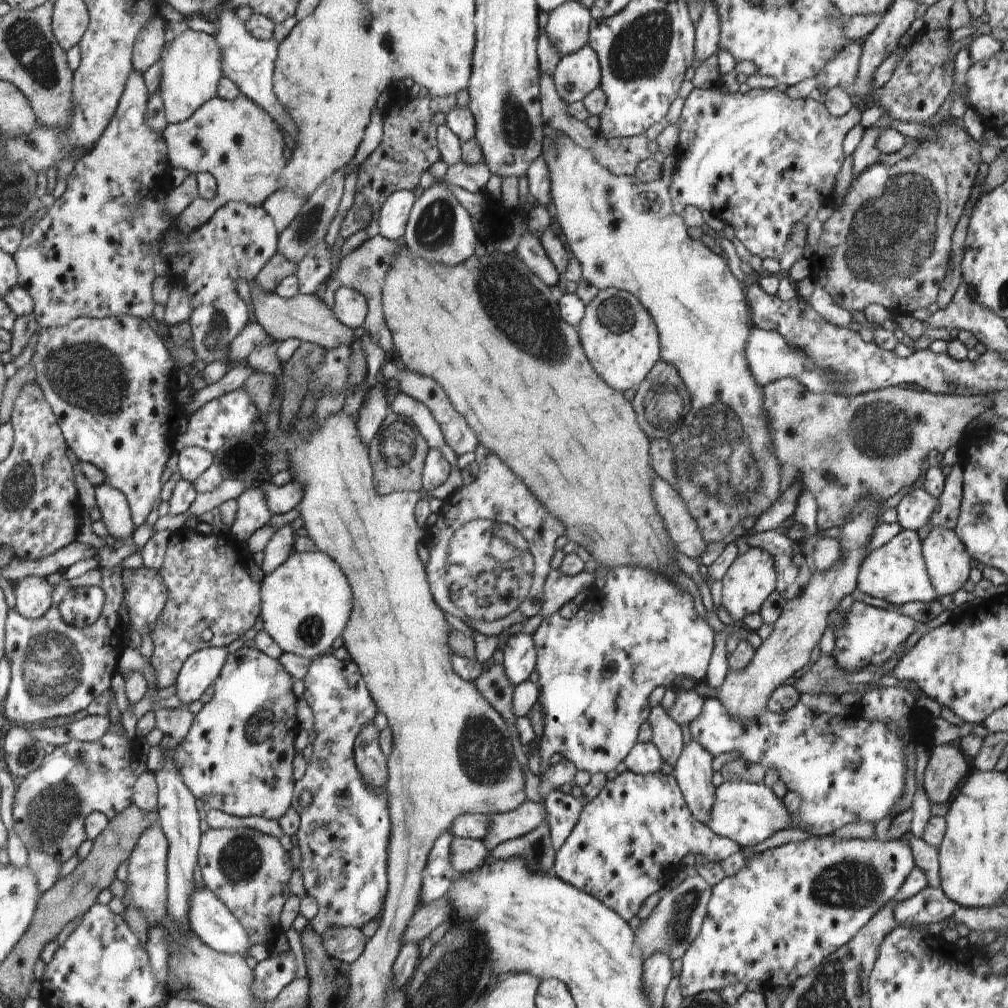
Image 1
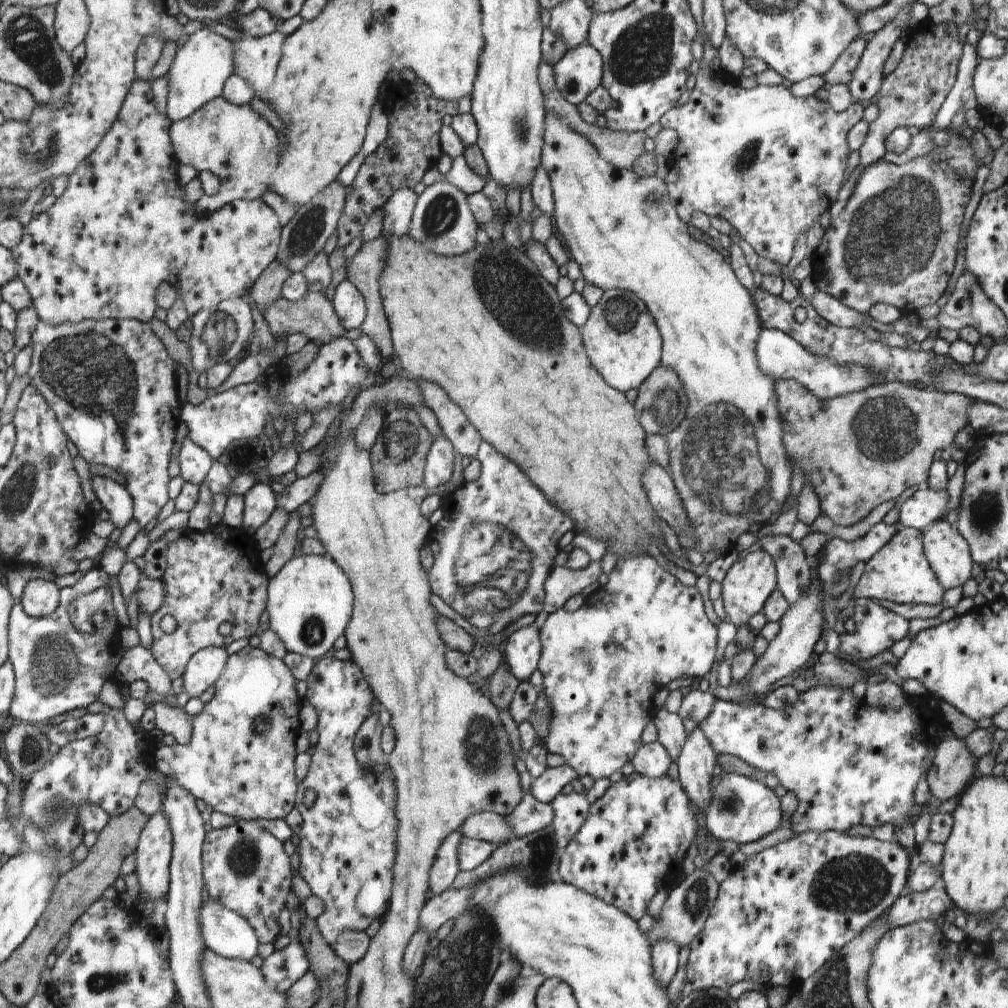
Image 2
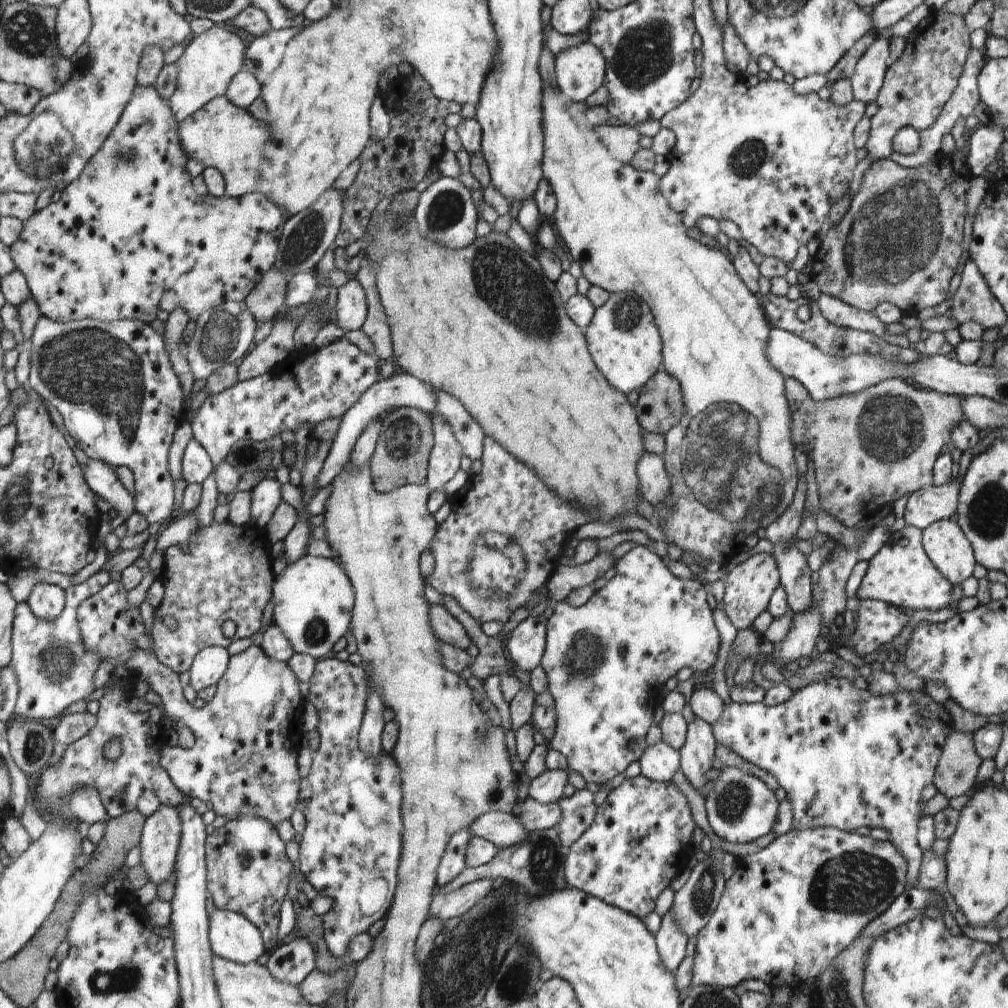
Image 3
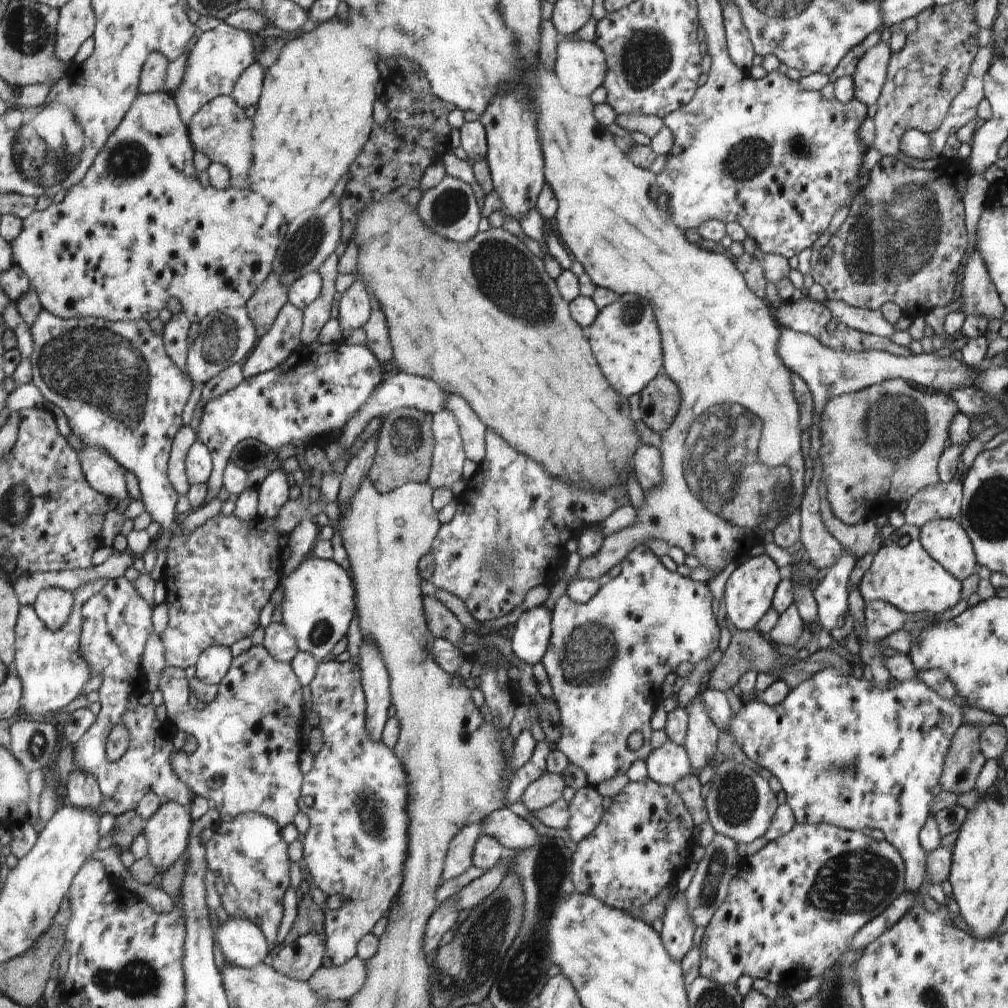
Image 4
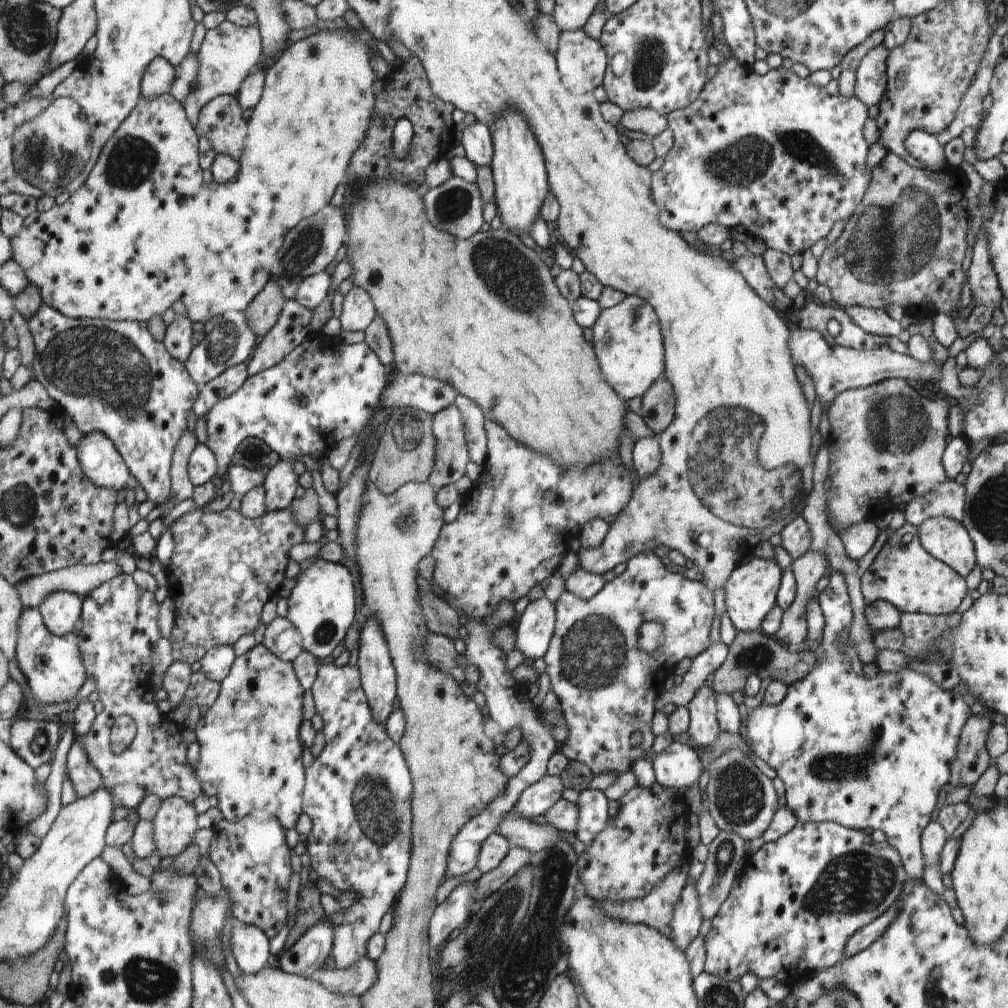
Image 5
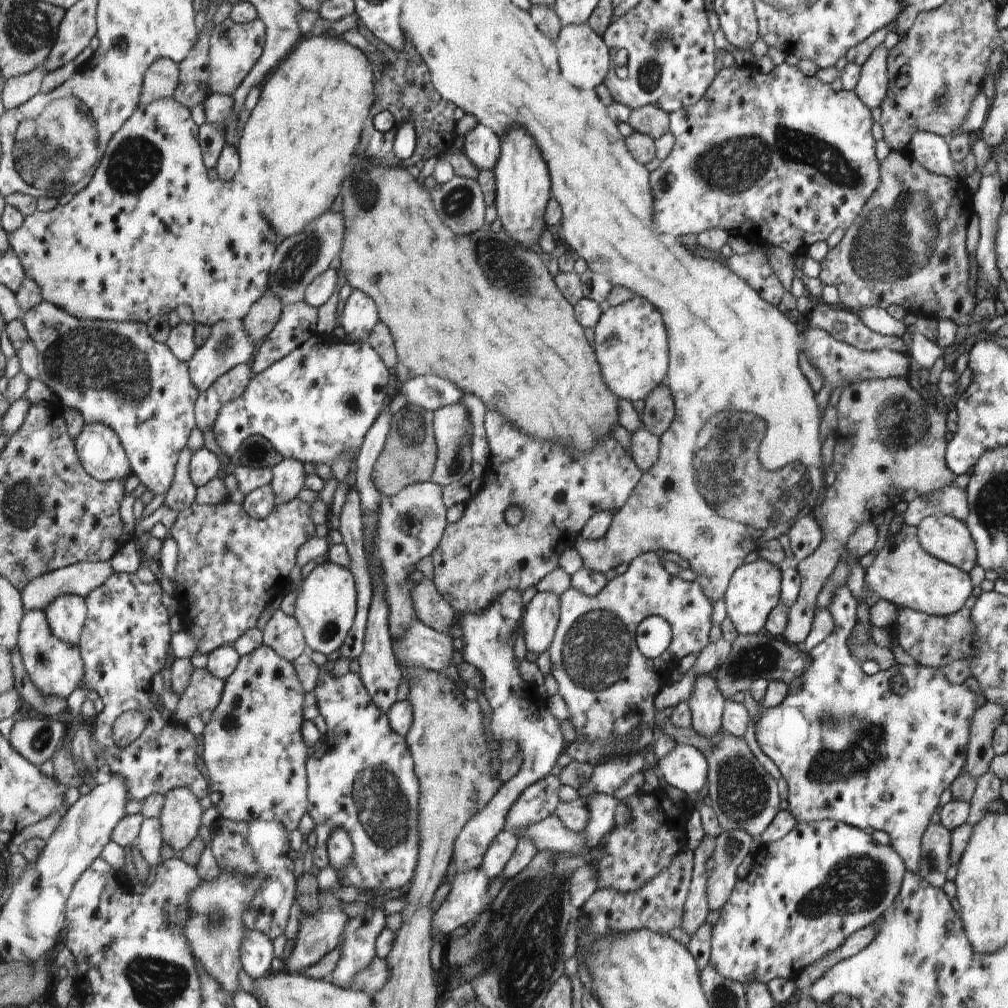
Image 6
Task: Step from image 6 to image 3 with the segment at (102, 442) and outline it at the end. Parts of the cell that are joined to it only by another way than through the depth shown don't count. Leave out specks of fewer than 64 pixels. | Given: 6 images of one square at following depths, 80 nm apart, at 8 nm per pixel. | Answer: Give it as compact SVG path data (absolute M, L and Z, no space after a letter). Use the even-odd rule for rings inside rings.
M89 459L84 465L84 475L87 476L88 487L108 501L122 518L128 518L136 512L135 498L124 488L120 478L116 476L116 470L108 462Z

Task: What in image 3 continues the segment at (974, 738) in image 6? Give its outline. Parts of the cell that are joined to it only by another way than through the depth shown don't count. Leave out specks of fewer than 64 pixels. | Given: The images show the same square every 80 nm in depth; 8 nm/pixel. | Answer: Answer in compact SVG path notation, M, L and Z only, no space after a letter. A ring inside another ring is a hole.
M953 730L944 742L942 754L940 754L940 762L936 766L936 774L934 774L934 786L938 789L938 793L944 794L946 798L954 798L962 795L970 795L975 787L975 779L977 772L981 766L982 758L978 756L974 742L972 742L972 732L957 732Z

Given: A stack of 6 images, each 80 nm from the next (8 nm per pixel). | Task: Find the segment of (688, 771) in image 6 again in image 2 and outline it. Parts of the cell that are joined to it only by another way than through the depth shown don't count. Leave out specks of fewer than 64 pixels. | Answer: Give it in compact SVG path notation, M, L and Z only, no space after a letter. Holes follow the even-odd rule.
M660 742L643 744L631 762L636 773L648 778L664 778L667 776L670 764L674 762Z

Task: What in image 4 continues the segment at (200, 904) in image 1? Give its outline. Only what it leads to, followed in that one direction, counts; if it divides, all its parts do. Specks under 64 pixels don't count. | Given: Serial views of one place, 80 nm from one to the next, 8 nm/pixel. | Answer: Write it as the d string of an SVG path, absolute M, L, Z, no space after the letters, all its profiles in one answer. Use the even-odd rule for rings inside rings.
M229 916L225 922L218 922L215 939L225 960L231 965L245 969L251 969L262 963L266 955L271 952L263 932L247 918Z

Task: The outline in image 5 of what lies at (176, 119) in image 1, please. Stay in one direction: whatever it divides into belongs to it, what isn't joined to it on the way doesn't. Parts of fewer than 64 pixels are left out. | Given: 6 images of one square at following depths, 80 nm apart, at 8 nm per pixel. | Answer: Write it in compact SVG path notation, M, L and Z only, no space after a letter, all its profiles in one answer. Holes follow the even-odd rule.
M224 21L214 28L207 30L206 37L198 50L198 78L196 78L196 92L184 100L183 106L187 110L188 120L192 125L198 124L200 112L208 102L221 95L236 95L245 79L259 65L263 55L263 36L258 26L236 26Z

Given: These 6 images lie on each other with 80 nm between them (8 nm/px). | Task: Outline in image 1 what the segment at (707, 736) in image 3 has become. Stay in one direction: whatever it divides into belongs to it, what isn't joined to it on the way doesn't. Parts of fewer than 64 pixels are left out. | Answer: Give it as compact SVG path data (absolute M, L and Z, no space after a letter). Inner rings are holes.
M690 740L671 772L679 783L691 813L705 825L711 820L716 802L716 790L712 785L713 758L698 741Z

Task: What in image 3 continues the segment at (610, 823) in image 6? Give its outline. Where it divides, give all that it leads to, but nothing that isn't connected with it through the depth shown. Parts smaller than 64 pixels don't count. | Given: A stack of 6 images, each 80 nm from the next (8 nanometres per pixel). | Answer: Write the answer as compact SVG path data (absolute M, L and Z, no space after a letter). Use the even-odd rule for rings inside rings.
M636 545L626 552L620 560L615 564L616 576L607 582L604 588L597 590L584 604L580 607L572 607L566 600L556 603L551 607L551 613L547 624L547 646L546 653L543 655L542 668L546 674L548 680L549 694L555 703L557 720L556 720L556 732L554 732L554 738L548 745L552 746L554 751L563 754L568 759L568 768L574 772L578 772L580 776L587 782L592 783L607 783L612 780L616 775L623 773L629 765L633 762L639 761L646 752L648 746L646 745L646 736L648 730L650 730L650 724L652 724L652 718L654 718L654 710L660 706L662 702L662 684L666 683L668 678L672 678L678 670L682 668L692 668L697 676L700 672L708 672L714 662L718 660L718 630L714 626L714 620L712 620L712 610L708 608L708 594L706 590L698 584L698 580L682 580L676 578L664 564L662 560L656 556L654 551L650 550L646 546ZM586 787L577 790L570 798L562 798L558 804L563 811L563 820L556 830L562 841L562 848L567 852L594 822L597 807L594 794Z

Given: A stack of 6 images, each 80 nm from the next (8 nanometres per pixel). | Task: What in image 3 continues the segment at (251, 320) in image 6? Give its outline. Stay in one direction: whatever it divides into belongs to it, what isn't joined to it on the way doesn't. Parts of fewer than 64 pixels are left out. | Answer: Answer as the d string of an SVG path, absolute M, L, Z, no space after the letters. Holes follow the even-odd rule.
M276 268L268 270L266 276L262 278L251 294L248 294L245 301L254 322L260 324L260 322L274 320L278 310L287 301L287 294L286 276L283 272Z

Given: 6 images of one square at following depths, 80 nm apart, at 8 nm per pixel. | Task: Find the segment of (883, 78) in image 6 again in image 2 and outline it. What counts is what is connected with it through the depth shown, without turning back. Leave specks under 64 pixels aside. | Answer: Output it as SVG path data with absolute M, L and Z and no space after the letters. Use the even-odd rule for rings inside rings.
M911 6L908 10L900 10L892 22L888 22L882 30L869 37L866 50L862 54L848 85L852 101L871 100L876 96L884 78L884 64L892 53L894 44L901 38L906 38L903 33L904 26L908 24Z

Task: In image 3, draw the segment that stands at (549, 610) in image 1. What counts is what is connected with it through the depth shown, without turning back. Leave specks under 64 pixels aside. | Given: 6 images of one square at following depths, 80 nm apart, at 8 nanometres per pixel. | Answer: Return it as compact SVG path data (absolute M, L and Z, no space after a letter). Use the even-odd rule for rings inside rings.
M602 551L586 564L558 567L548 582L549 607L566 600L572 590L577 590L586 584L593 584L603 577L612 566L615 566L613 553Z

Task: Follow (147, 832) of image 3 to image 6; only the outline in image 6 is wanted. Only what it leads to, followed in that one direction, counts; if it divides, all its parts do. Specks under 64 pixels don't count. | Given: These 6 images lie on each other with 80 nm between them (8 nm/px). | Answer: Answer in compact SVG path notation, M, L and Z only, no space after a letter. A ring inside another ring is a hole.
M178 786L165 795L165 805L159 818L164 842L175 850L183 850L192 842L200 828L200 802L190 786Z

